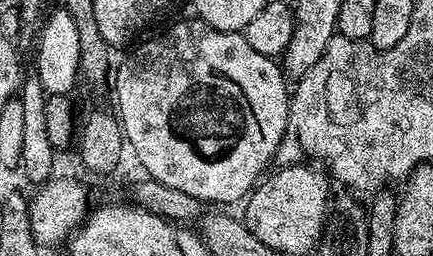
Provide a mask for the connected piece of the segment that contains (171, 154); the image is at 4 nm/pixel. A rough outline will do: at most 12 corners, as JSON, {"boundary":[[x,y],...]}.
{"boundary":[[181,20],[121,65],[144,175],[244,201],[290,85],[241,32]]}

